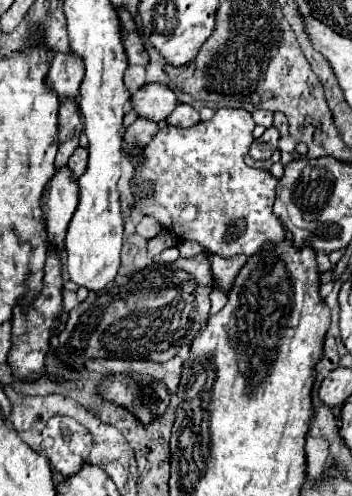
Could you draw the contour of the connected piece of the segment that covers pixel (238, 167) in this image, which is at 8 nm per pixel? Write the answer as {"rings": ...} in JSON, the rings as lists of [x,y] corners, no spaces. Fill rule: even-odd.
{"rings":[[[219,109],[213,119],[199,121],[189,129],[165,125],[153,141],[143,149],[143,159],[137,163],[133,181],[141,179],[149,183],[149,189],[139,185],[133,193],[135,211],[143,215],[155,217],[165,229],[173,231],[179,239],[195,241],[205,247],[209,253],[219,257],[235,257],[235,255],[255,255],[263,251],[267,245],[279,245],[285,241],[285,229],[281,221],[273,215],[273,201],[275,201],[275,187],[277,179],[263,169],[253,169],[245,163],[245,155],[253,143],[253,129],[255,121],[251,113],[245,109]],[[231,223],[239,227],[237,239],[225,241],[225,225]]]}

